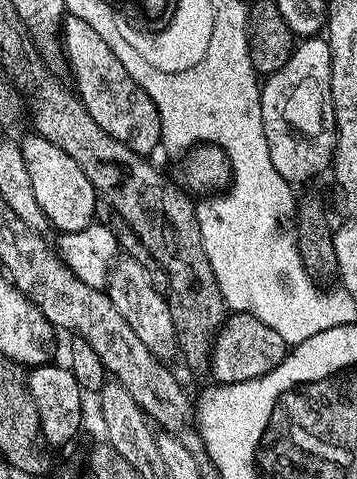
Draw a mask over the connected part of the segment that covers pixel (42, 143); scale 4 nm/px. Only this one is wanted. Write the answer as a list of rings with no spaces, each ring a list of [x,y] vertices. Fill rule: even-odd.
[[[24,135],[21,140],[23,157],[25,166],[29,170],[29,178],[33,182],[33,194],[37,197],[37,203],[41,205],[41,210],[45,210],[48,225],[52,229],[56,228],[56,233],[59,234],[85,230],[96,219],[97,193],[93,182],[89,182],[89,178],[85,178],[85,170],[81,170],[81,166],[77,166],[77,162],[73,162],[73,158],[69,158],[69,154],[65,154],[65,150],[61,150],[61,146],[53,146],[53,142],[49,142],[44,136],[30,135],[27,137]]]

